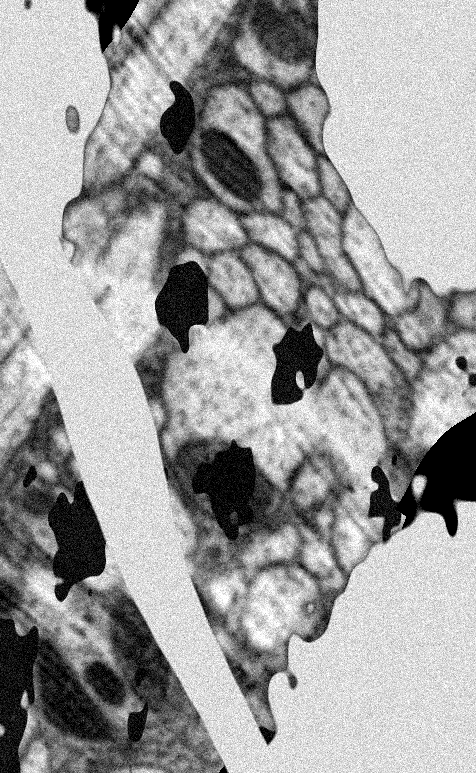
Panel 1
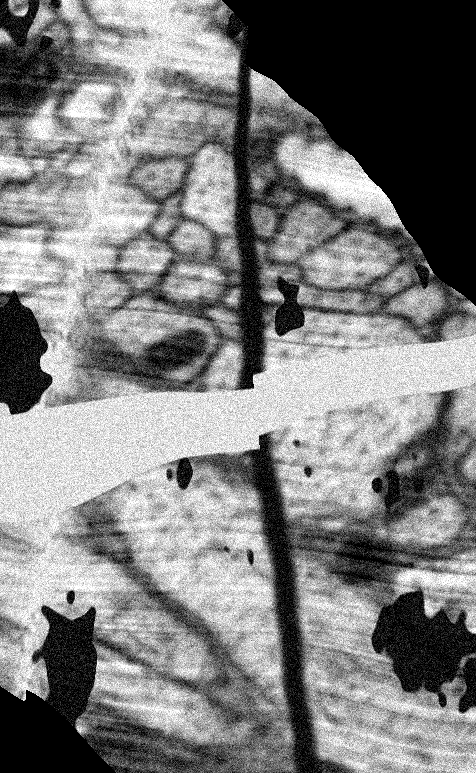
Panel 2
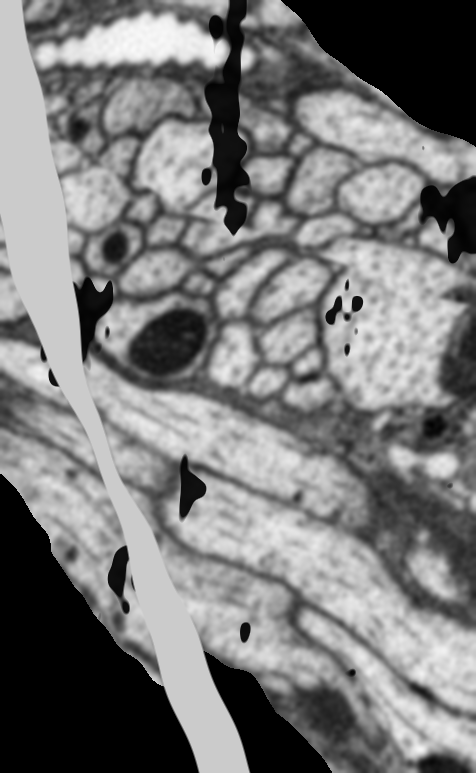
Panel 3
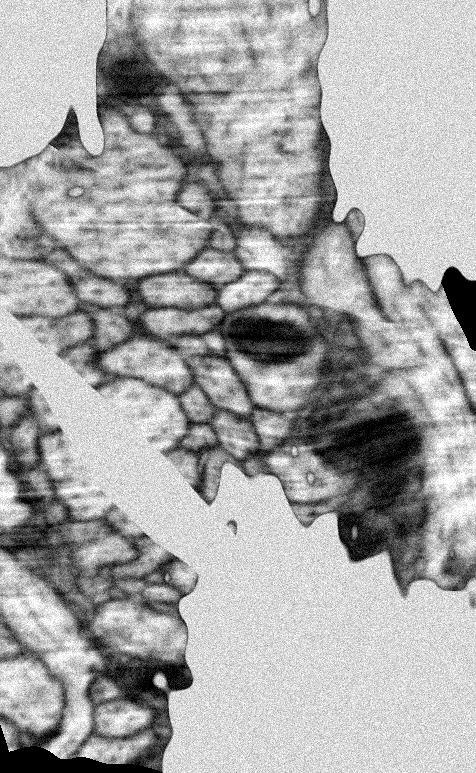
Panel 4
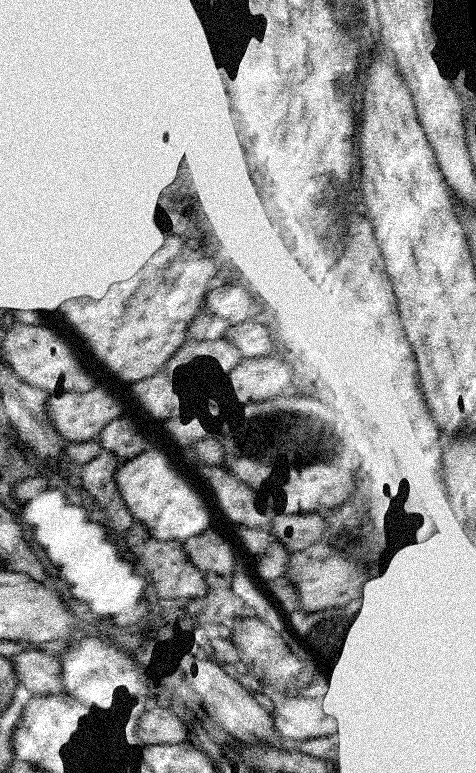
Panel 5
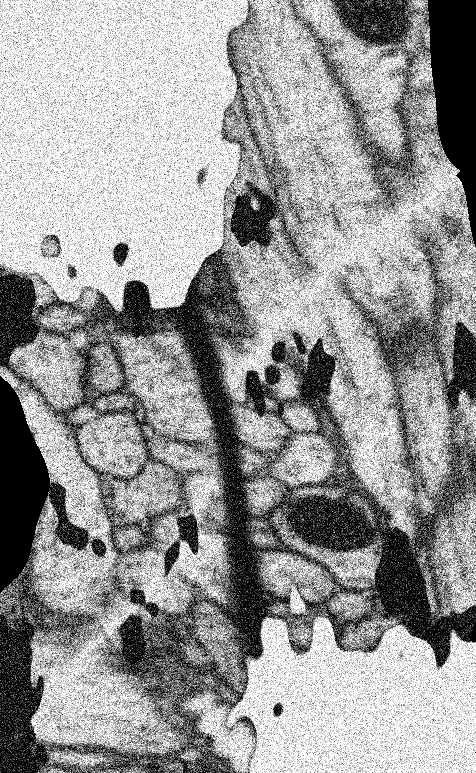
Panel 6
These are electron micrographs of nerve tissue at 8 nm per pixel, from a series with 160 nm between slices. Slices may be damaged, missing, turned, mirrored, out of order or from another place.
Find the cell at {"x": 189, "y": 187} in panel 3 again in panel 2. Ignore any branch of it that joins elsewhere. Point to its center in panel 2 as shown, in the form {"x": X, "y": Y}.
{"x": 224, "y": 195}

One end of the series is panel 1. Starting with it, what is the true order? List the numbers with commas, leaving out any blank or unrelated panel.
1, 6, 3, 5, 4, 2

